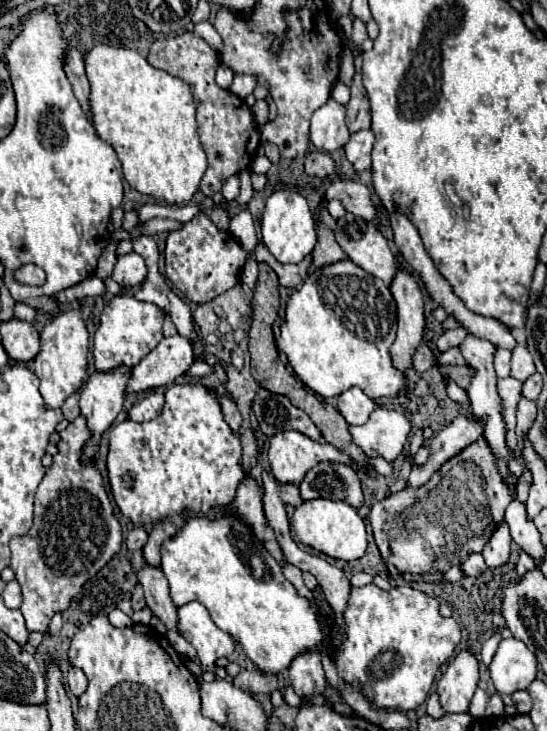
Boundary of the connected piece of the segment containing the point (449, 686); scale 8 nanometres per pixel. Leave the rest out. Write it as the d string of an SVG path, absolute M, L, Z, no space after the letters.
M470 648L458 652L436 686L444 712L468 712L478 680L480 668L476 654Z

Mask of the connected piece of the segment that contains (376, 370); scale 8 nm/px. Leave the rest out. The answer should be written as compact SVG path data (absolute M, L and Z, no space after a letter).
M350 260L314 268L304 284L292 290L280 326L278 348L286 354L298 378L322 398L334 398L350 386L360 386L378 400L400 394L406 378L390 364L390 344L396 336L396 302L390 288Z

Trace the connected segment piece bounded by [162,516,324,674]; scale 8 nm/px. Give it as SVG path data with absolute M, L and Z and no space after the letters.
M236 516L188 518L182 530L162 544L162 572L170 582L170 596L178 608L192 600L202 602L210 610L216 626L240 642L244 654L256 664L258 670L266 674L288 672L292 660L298 654L306 650L318 650L324 640L310 600L296 592L296 588L284 578L278 562L274 562L258 538L254 538L252 530Z

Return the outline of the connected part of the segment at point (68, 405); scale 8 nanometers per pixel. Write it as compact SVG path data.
M76 392L76 394L72 394L72 396L62 404L62 416L64 416L64 420L72 422L72 420L80 414L80 410L78 410L78 398L80 398L80 394Z

